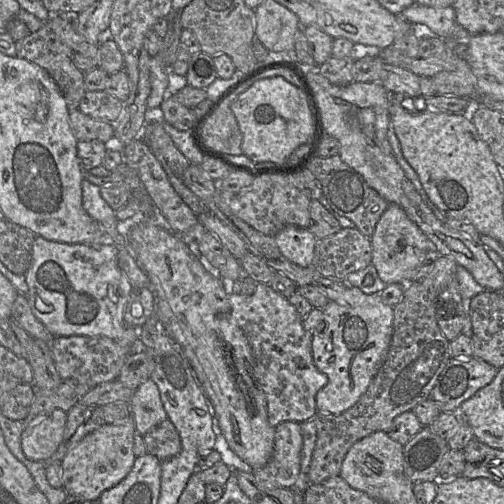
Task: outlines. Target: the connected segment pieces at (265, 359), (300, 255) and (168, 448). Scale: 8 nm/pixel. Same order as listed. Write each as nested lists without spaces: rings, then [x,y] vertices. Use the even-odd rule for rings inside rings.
[[[257,282],[252,295],[229,295],[231,315],[245,334],[254,358],[253,378],[267,399],[269,423],[276,427],[284,421],[298,423],[314,419],[316,394],[328,377],[313,363],[312,335],[302,324],[295,307],[269,284]]]
[[[287,225],[275,236],[281,253],[291,262],[301,266],[311,266],[317,238],[308,228]]]
[[[166,419],[142,436],[147,453],[160,461],[167,460],[181,451],[181,439],[173,423]]]

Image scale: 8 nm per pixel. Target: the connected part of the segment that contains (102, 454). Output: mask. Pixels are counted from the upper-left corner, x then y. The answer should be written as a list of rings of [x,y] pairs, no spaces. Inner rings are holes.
[[[130,411],[130,418],[127,418],[125,421],[122,421],[119,424],[104,424],[103,426],[95,429],[94,431],[90,432],[86,436],[84,436],[71,450],[68,451],[68,453],[64,456],[64,458],[61,460],[61,481],[62,481],[62,488],[66,491],[67,494],[69,495],[74,495],[81,497],[85,500],[89,500],[91,502],[97,502],[100,498],[100,495],[112,488],[113,486],[119,484],[130,472],[130,470],[133,467],[134,461],[135,461],[135,454],[133,452],[133,445],[134,445],[134,436],[136,433],[136,428],[134,421],[131,416],[131,411]]]

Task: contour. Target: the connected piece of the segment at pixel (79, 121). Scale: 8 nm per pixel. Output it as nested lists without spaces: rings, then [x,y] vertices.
[[[78,109],[69,112],[71,129],[77,141],[99,140],[106,145],[114,143],[114,125],[92,118]]]

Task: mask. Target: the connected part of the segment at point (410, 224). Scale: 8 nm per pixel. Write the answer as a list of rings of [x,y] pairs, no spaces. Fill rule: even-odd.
[[[389,204],[371,237],[372,264],[387,285],[414,281],[416,271],[429,251],[429,239],[397,204]]]

